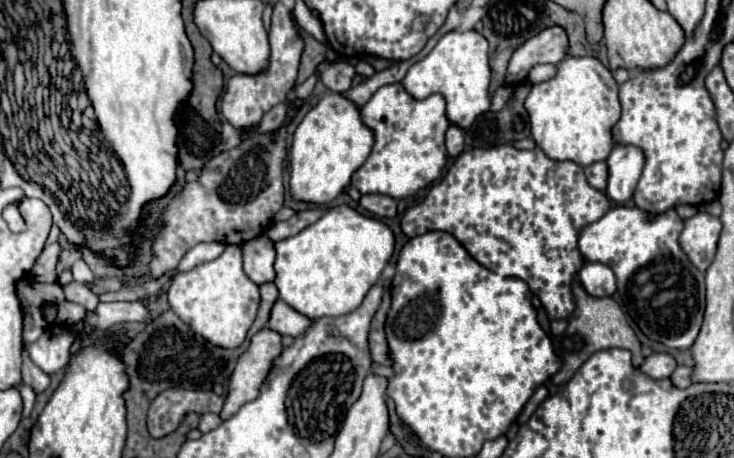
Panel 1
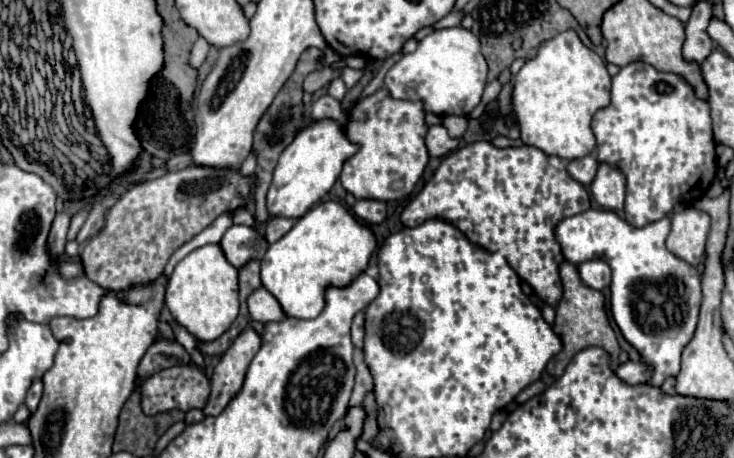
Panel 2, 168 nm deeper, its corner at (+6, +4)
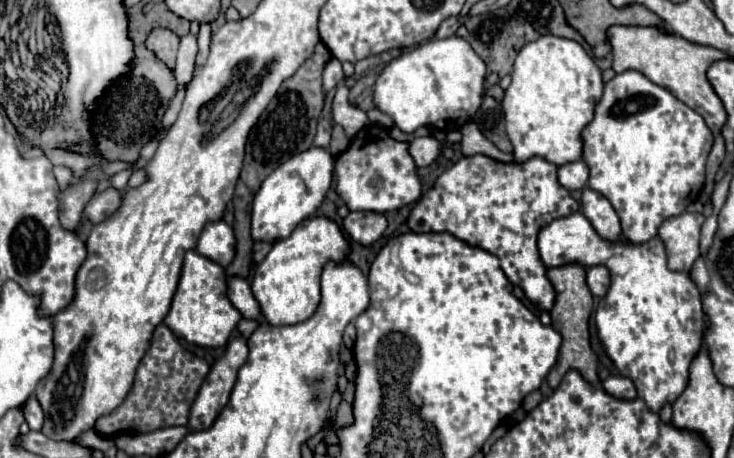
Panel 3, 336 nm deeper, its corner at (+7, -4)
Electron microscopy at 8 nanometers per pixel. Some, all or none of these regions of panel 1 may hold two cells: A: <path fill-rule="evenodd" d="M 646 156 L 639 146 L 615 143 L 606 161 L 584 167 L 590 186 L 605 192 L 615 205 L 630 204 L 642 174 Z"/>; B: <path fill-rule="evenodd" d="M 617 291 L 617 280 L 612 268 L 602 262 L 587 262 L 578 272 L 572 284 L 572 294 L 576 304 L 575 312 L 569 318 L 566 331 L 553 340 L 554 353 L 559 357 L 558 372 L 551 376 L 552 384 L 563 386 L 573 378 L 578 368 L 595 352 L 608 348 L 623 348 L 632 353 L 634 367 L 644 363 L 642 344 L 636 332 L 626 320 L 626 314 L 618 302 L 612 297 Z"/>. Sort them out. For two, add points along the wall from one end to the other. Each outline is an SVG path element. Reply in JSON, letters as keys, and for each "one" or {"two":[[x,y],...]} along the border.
{"A":{"two":[[605,161],[607,166],[605,191]]},"B":{"two":[[576,277],[579,284],[591,296],[601,297],[608,295],[611,297]]}}

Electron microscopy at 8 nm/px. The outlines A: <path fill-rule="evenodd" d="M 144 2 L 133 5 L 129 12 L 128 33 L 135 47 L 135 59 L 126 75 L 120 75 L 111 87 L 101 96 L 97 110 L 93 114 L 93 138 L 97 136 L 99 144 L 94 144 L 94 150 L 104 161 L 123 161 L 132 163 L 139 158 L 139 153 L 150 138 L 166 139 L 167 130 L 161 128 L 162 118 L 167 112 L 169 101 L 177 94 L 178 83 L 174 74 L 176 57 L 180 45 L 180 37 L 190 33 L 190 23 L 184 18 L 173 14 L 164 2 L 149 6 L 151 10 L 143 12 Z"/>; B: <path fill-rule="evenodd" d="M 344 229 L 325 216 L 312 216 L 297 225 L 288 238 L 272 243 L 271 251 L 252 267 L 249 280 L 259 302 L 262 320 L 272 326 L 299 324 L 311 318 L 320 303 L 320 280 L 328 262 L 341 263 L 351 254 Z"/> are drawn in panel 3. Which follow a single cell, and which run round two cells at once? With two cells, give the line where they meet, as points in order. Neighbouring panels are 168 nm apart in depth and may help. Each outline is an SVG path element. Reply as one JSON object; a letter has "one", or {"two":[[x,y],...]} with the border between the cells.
{"A":{"two":[[180,36],[170,29],[156,26],[145,40],[145,44],[173,69]]},"B":"one"}

